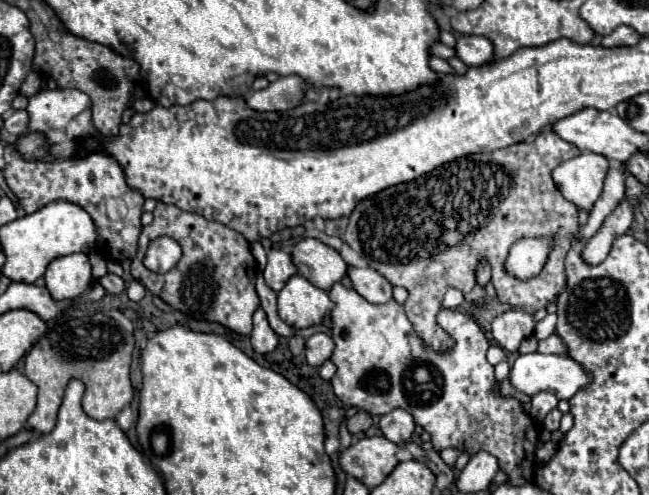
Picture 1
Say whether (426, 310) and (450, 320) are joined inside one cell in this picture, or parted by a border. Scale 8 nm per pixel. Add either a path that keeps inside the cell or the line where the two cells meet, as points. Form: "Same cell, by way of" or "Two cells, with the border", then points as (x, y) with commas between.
Two cells, with the border (448, 348), (452, 347), (452, 339), (436, 322), (436, 316), (442, 308)

